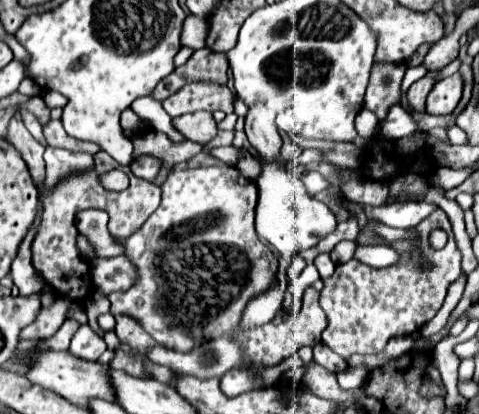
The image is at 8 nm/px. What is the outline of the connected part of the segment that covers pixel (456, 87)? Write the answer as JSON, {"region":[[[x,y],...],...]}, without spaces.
{"region":[[[460,73],[438,81],[426,99],[426,113],[446,115],[452,113],[462,97],[462,77]]]}

